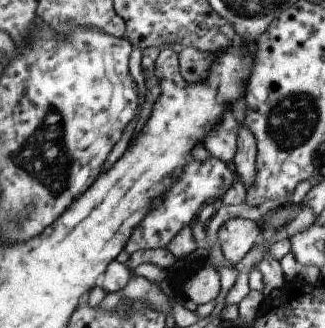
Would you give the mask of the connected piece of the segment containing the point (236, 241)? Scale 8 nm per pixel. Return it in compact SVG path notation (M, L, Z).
M235 218L219 229L219 245L226 260L237 264L256 245L260 237L260 222Z

